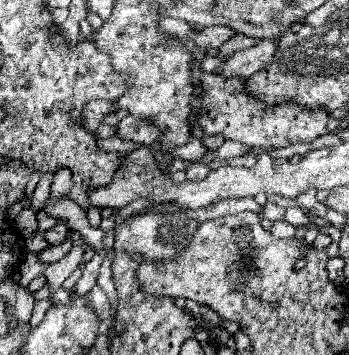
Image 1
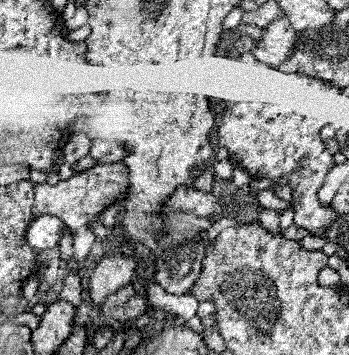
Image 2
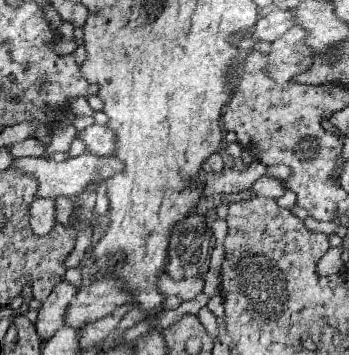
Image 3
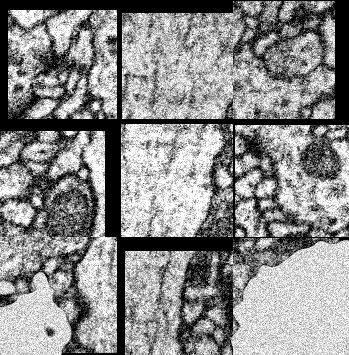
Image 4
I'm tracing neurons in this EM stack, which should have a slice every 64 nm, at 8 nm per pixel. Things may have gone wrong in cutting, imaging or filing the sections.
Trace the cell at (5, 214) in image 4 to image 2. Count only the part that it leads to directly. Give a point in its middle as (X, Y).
(43, 234)

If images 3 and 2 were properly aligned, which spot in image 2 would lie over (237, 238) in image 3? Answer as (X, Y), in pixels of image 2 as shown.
(233, 258)

